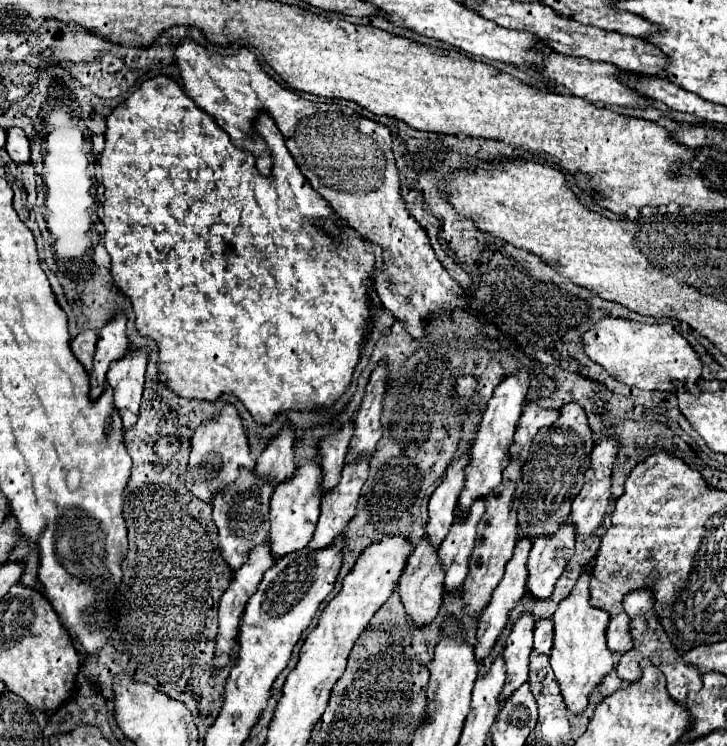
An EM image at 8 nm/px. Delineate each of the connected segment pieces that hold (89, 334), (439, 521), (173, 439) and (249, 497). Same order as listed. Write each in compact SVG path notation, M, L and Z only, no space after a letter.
M82 330L72 340L72 352L88 372L92 370L92 356L94 356L94 350L96 350L96 338L98 336L96 336L94 330Z
M470 446L464 456L454 458L450 466L446 468L446 474L440 482L440 486L434 490L430 502L428 502L428 528L426 534L430 536L434 546L440 546L444 536L448 534L450 524L454 522L454 510L458 506L460 492L464 490L464 480L466 480L466 466L470 464Z
M176 434L172 436L160 436L156 442L154 442L154 454L158 456L158 464L156 468L162 468L164 462L170 462L180 450L180 438Z
M240 470L236 482L212 496L212 518L218 526L218 540L224 560L238 570L246 560L252 546L262 544L268 538L268 502L274 486L268 486L264 478L256 478L254 470Z

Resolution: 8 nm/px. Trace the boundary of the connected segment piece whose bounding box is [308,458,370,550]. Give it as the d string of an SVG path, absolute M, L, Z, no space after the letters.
M360 458L360 462L352 466L346 464L336 490L328 490L328 494L322 496L322 512L312 542L308 544L310 550L330 546L332 540L344 532L346 524L356 514L360 490L368 478L368 466L370 458Z

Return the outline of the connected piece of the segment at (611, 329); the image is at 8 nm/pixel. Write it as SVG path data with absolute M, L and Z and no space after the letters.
M604 318L592 330L584 332L582 340L586 344L586 354L604 366L610 376L628 386L676 392L676 382L686 382L694 394L700 394L700 386L696 386L696 382L702 380L702 360L670 322L644 324L636 320Z

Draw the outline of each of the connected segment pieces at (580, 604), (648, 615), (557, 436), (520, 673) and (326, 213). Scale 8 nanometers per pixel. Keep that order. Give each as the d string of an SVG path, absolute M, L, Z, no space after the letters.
M592 564L584 566L576 586L560 602L556 614L552 616L554 622L554 646L550 652L550 664L556 674L556 680L560 684L562 696L566 706L578 714L588 706L588 696L594 686L602 682L602 678L612 670L614 666L614 654L608 652L606 644L606 630L610 622L610 614L606 610L594 608L590 604L590 582L592 582Z
M640 588L640 590L634 590L634 592L628 592L628 596L624 598L624 610L626 614L632 618L630 622L630 634L632 634L632 640L634 640L634 646L632 650L624 652L618 666L616 666L616 672L622 680L626 682L634 682L638 680L640 676L640 660L644 658L650 658L666 676L666 682L668 682L668 694L676 700L676 702L684 702L688 692L696 692L702 688L702 676L700 676L700 670L696 670L696 666L688 666L684 660L682 660L682 654L676 646L672 646L672 642L668 640L664 628L660 626L660 620L658 620L658 614L654 610L654 592L652 588Z
M576 402L564 404L560 408L560 418L554 426L540 430L532 440L528 460L524 462L524 484L526 490L520 498L518 508L518 532L530 538L542 534L554 534L556 524L566 520L570 514L570 504L584 484L584 472L590 466L592 452L592 430L588 426L588 416L584 408Z
M524 610L506 640L504 648L504 660L508 668L508 678L504 684L504 690L500 694L500 702L504 702L520 684L528 680L528 656L532 652L532 634L534 634L536 618L532 618L532 612Z
M168 76L144 80L140 88L122 102L122 106L112 110L112 114L106 118L106 124L106 146L98 158L102 166L102 184L106 188L102 216L102 222L106 226L104 246L112 260L110 274L114 278L114 284L132 300L138 332L142 336L152 336L158 344L158 372L162 374L160 380L168 380L168 386L184 398L216 400L222 392L232 392L244 402L254 420L260 424L270 424L274 420L274 414L282 410L310 410L316 406L332 406L348 388L354 366L360 356L358 344L364 340L366 324L370 322L370 270L380 264L382 248L364 242L364 238L360 238L360 234L356 234L356 230L348 226L340 226L340 240L336 240L332 238L332 234L320 230L320 226L314 224L316 220L330 218L334 210L326 206L324 198L316 190L312 190L304 174L298 170L270 114L260 112L254 122L256 134L266 142L272 154L270 176L260 174L256 168L254 154L244 148L236 148L230 142L230 136L216 124L216 120L204 110L200 110L194 100L190 100L184 90Z

